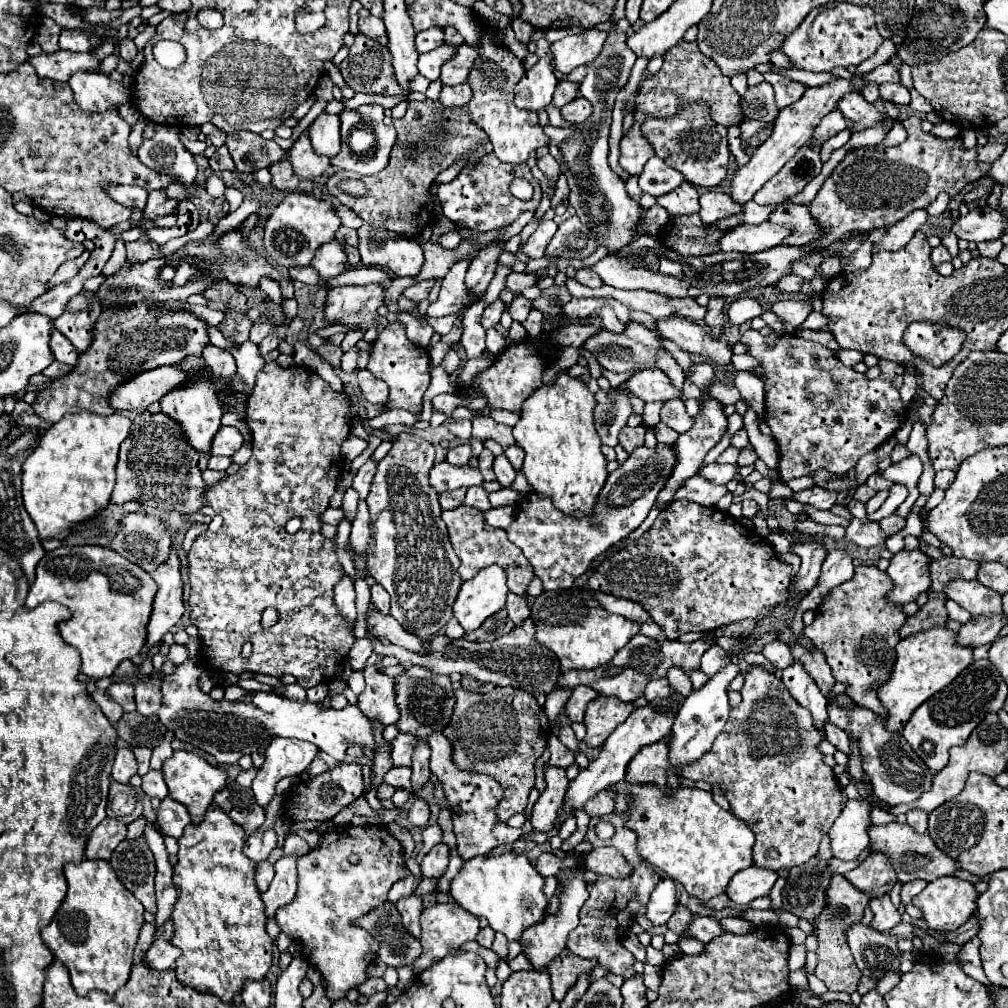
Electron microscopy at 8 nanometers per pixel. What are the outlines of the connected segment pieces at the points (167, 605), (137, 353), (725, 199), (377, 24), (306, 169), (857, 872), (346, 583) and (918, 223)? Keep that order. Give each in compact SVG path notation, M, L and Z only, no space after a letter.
M171 551L167 563L163 563L157 571L153 571L153 579L159 585L155 601L153 601L153 613L147 625L147 641L145 647L151 649L153 645L161 643L163 635L171 631L173 625L183 617L183 581L179 573L179 559L177 553Z
M157 301L137 303L137 307L131 307L129 311L103 311L95 323L93 347L85 351L85 355L79 355L73 371L59 379L51 379L47 389L37 391L37 397L31 403L33 413L47 423L57 423L65 413L79 411L109 415L113 409L105 403L105 395L109 395L121 379L129 379L129 375L151 367L175 365L185 359L185 355L201 355L203 347L209 343L207 323L187 311L165 311L165 315L149 319L145 307L153 307L153 303Z
M707 191L699 197L699 203L701 203L701 219L703 223L715 223L723 217L729 217L729 215L735 215L735 213L741 213L743 207L735 205L727 193L719 193L719 191Z
M367 17L367 19L359 19L359 31L363 35L367 35L369 39L375 39L377 43L381 45L387 45L387 39L385 39L385 27L383 27L383 19L379 17Z
M301 135L295 141L295 145L289 151L289 159L291 159L291 165L293 165L293 173L299 179L309 179L309 181L319 179L331 165L331 161L327 157L319 157L313 151L307 135Z
M871 853L853 871L847 871L845 879L851 881L869 899L889 893L891 887L897 883L897 877L895 877L895 871L893 871L889 859L885 859L885 855L877 855L877 853Z
M343 575L341 581L335 585L335 605L341 613L341 617L351 625L351 629L355 629L357 623L357 609L355 609L355 587L353 587L353 579L349 575Z
M915 209L911 215L907 215L905 219L897 221L895 225L889 227L889 235L881 241L877 241L875 245L879 249L885 249L885 251L895 251L895 249L901 249L901 245L905 245L913 233L921 227L925 227L929 221L929 213L927 209Z

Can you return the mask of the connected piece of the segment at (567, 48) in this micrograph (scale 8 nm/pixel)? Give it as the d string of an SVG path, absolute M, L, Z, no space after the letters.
M589 29L583 35L567 35L551 43L551 53L555 55L555 69L561 73L571 73L579 65L591 63L607 39L605 31Z

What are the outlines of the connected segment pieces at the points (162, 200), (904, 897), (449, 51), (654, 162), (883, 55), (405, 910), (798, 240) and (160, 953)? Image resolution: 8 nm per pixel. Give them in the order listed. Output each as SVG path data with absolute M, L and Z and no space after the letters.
M149 191L149 201L143 209L143 221L141 221L141 229L153 229L155 227L155 219L175 213L177 201L167 199L163 191Z
M921 879L905 883L905 885L903 885L903 891L901 891L901 901L903 901L905 905L911 903L911 899L913 899L915 895L919 895L919 891L923 891L925 885L927 885L927 881L921 881Z
M441 45L441 47L437 47L437 49L429 51L429 53L419 55L419 61L417 61L419 73L421 73L423 77L427 77L429 81L439 79L439 69L441 69L441 65L445 63L445 59L449 59L449 55L453 55L453 51L457 51L457 49Z
M653 155L647 161L643 173L639 175L639 189L653 197L661 197L661 195L677 189L683 181L685 181L685 177L679 171L675 171L665 161L661 161L657 155Z
M885 39L883 45L877 49L877 53L857 67L855 75L865 75L865 71L873 71L873 67L877 67L881 63L889 63L889 59L895 55L895 51L897 51L895 43L891 43L891 39Z
M411 893L409 897L403 897L397 901L397 909L401 913L401 919L403 919L403 925L405 929L409 929L415 937L421 935L419 931L419 915L423 911L423 901L419 895Z
M781 203L781 207L775 207L775 211L767 219L773 225L789 225L791 233L787 239L783 239L783 245L805 245L817 237L823 235L823 231L813 223L809 215L807 205L795 205L795 203Z
M155 939L151 943L151 947L147 949L147 965L157 969L157 971L163 971L163 969L171 969L175 967L175 961L179 957L179 949L175 945L171 945L171 941L161 941L161 939Z

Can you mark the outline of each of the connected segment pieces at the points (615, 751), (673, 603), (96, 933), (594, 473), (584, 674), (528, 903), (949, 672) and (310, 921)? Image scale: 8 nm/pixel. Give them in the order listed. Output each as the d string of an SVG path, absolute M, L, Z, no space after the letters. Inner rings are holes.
M671 687L671 695L669 697L663 697L663 699L655 699L655 701L649 701L649 705L645 707L637 707L609 737L607 741L603 743L601 751L599 751L599 757L595 761L589 763L587 769L583 769L571 783L569 783L569 789L565 793L565 799L563 799L563 805L561 809L557 811L557 821L565 821L569 817L575 815L577 809L581 809L593 795L597 795L599 791L607 789L609 785L613 783L619 783L625 779L625 773L627 773L627 765L629 761L637 755L637 751L649 743L655 743L655 741L661 741L665 739L665 735L669 733L669 729L673 727L675 719L677 719L677 711L681 709L681 703L685 701L685 697L675 691ZM655 707L665 707L665 711L657 711Z
M673 501L665 507L651 529L629 547L605 559L589 577L587 585L593 591L623 597L641 603L651 619L665 631L667 639L677 639L687 631L715 631L721 625L743 619L759 619L763 607L783 603L791 585L791 565L779 561L775 549L765 537L753 535L739 519L715 507L699 507L693 501Z
M107 861L69 863L65 865L65 877L69 885L67 897L53 921L41 929L41 937L55 959L67 965L77 995L97 989L113 997L129 979L145 909L117 879Z
M559 371L551 385L541 385L525 399L513 437L525 451L521 471L535 493L551 497L555 507L569 515L591 513L595 499L607 479L607 459L601 453L601 439L595 431L595 395L581 377Z
M635 635L629 641L629 645L625 645L621 651L618 651L605 667L597 667L597 669L589 669L589 671L561 673L559 687L575 689L577 685L587 685L587 687L595 687L595 691L601 693L601 695L615 695L621 701L635 701L637 697L643 697L645 685L651 679L665 677L669 667L677 665L677 667L683 667L685 671L699 669L699 659L711 643L713 641L707 641L707 639L699 639L699 641L693 641L693 643L679 643L679 641L657 643L655 639L649 639L645 635Z
M505 853L497 857L473 857L463 863L451 881L451 897L469 913L487 917L493 931L503 933L509 941L517 941L521 933L545 919L547 897L543 893L545 879L529 863L523 853Z
M939 627L899 641L897 661L893 665L893 671L889 679L877 689L877 697L887 709L883 721L889 733L899 733L905 727L905 723L911 719L917 705L925 703L931 695L947 687L973 661L973 649L957 647L955 637L957 633L949 631L947 627Z
M375 825L333 827L329 835L323 835L317 849L299 859L297 895L277 911L277 923L283 933L303 945L305 959L319 967L331 1003L345 999L349 989L367 981L367 967L375 961L379 943L355 921L385 901L391 885L407 875L403 863L399 841L387 829ZM351 855L359 855L359 861L351 863Z

